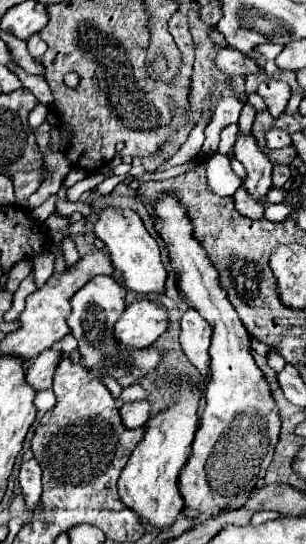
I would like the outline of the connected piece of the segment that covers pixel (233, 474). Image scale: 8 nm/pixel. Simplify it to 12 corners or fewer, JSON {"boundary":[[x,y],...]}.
{"boundary":[[185,204],[151,206],[181,298],[213,328],[187,510],[265,478],[281,420]]}

